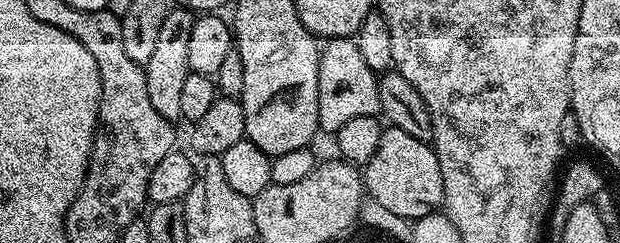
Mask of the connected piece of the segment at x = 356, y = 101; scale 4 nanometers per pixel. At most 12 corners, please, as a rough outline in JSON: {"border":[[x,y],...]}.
{"border":[[353,37],[324,42],[319,126],[377,117],[378,74]]}

